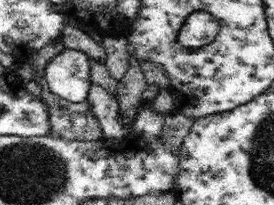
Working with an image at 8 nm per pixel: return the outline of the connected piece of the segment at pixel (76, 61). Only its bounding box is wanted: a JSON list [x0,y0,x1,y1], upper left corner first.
[46,48,91,102]

